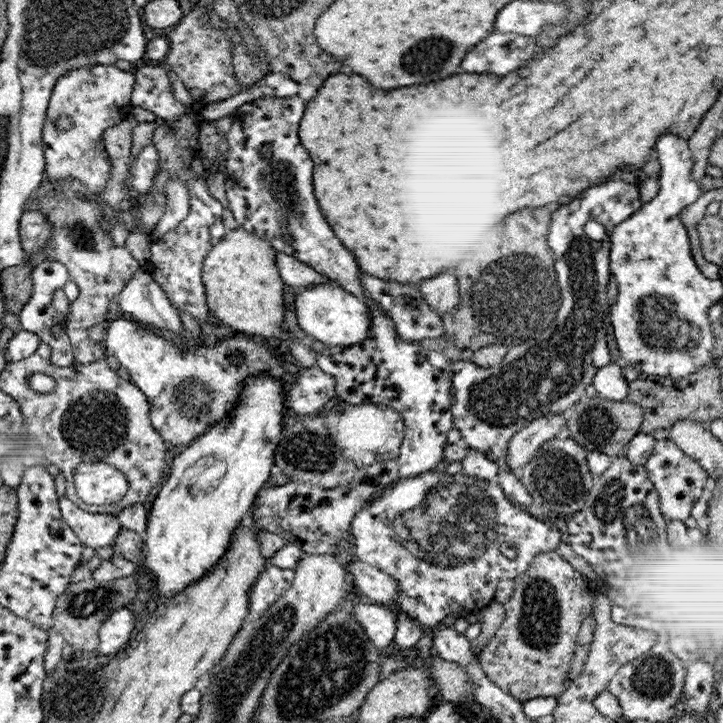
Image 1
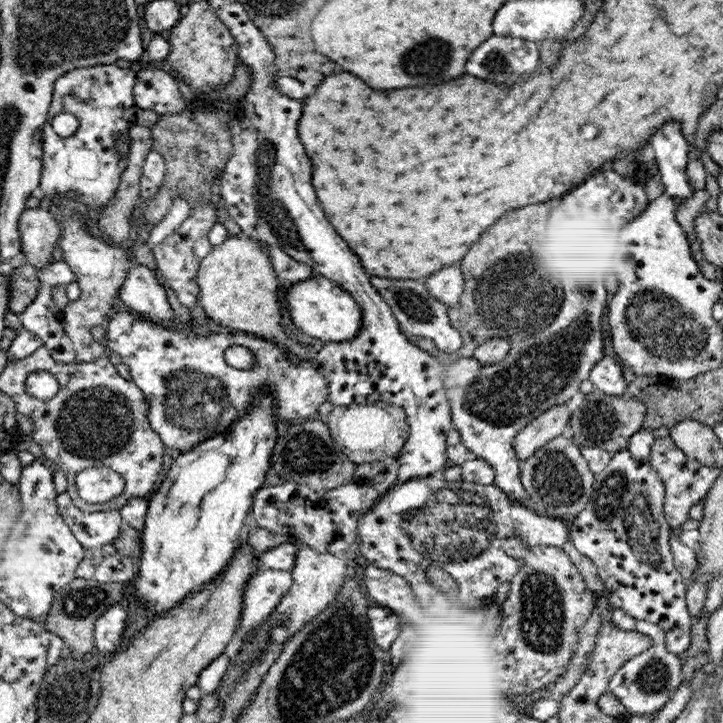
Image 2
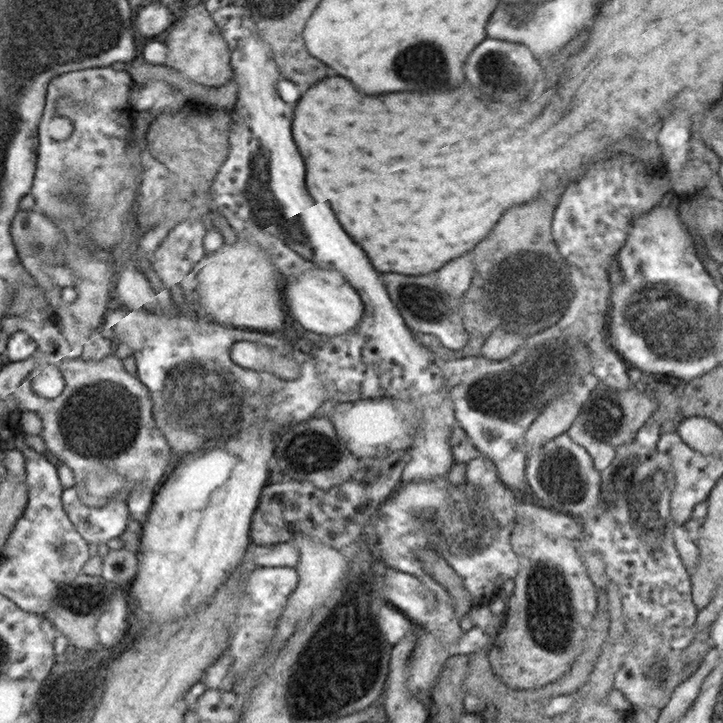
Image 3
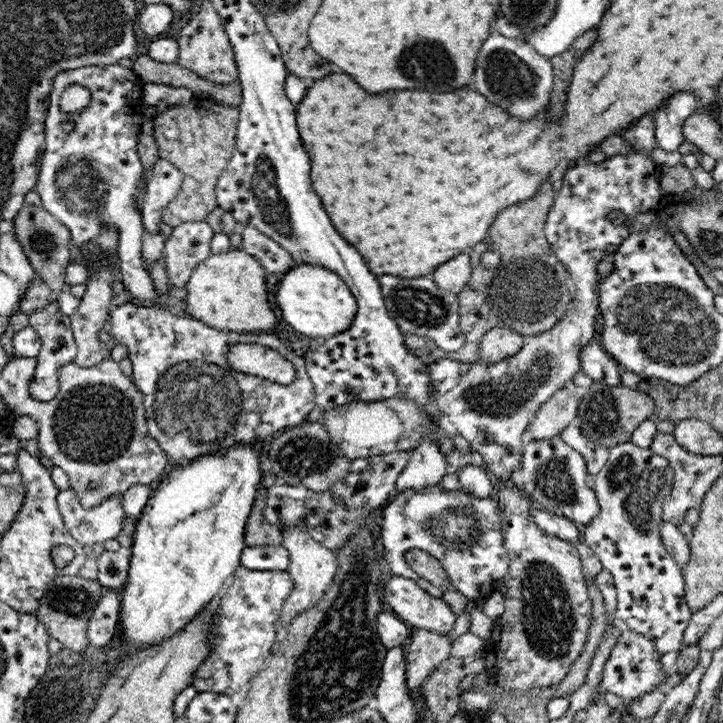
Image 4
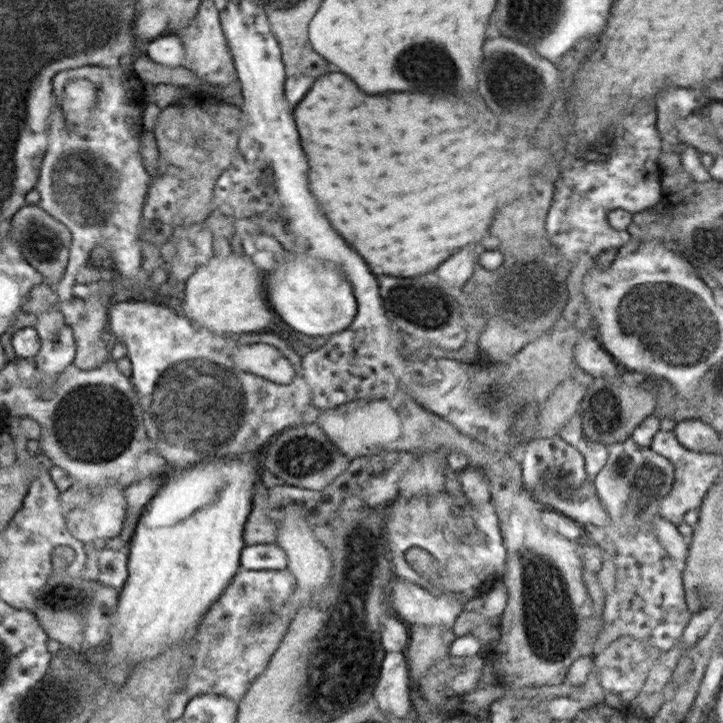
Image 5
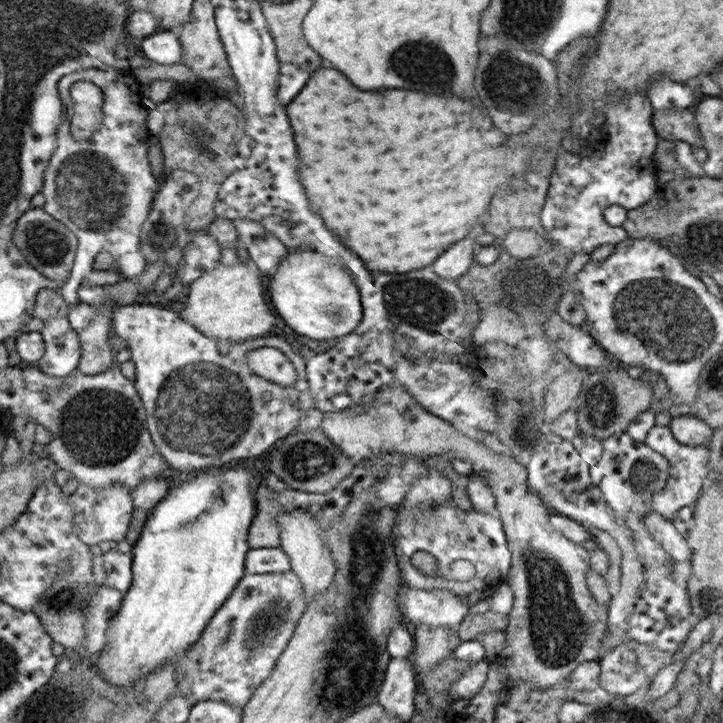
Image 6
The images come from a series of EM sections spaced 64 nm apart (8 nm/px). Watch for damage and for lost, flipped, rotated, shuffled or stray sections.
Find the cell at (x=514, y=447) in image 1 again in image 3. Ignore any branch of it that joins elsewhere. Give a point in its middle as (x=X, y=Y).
(x=561, y=416)

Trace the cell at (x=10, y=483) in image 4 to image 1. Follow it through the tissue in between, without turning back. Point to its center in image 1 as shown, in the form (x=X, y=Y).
(x=5, y=510)

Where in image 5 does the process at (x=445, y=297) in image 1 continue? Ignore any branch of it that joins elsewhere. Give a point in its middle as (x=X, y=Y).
(x=456, y=272)

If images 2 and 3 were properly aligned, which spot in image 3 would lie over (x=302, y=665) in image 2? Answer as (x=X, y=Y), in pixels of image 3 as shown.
(x=308, y=662)

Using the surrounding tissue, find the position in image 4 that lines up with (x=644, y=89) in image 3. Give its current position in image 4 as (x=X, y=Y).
(x=638, y=92)

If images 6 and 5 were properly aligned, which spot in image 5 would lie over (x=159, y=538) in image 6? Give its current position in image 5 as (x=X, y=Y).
(x=154, y=534)

